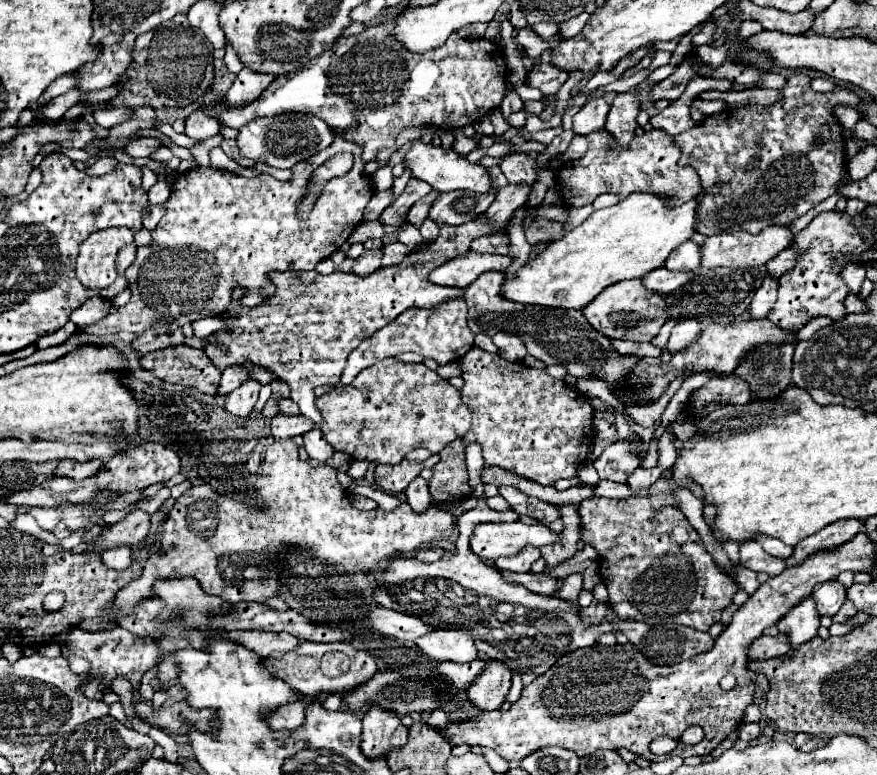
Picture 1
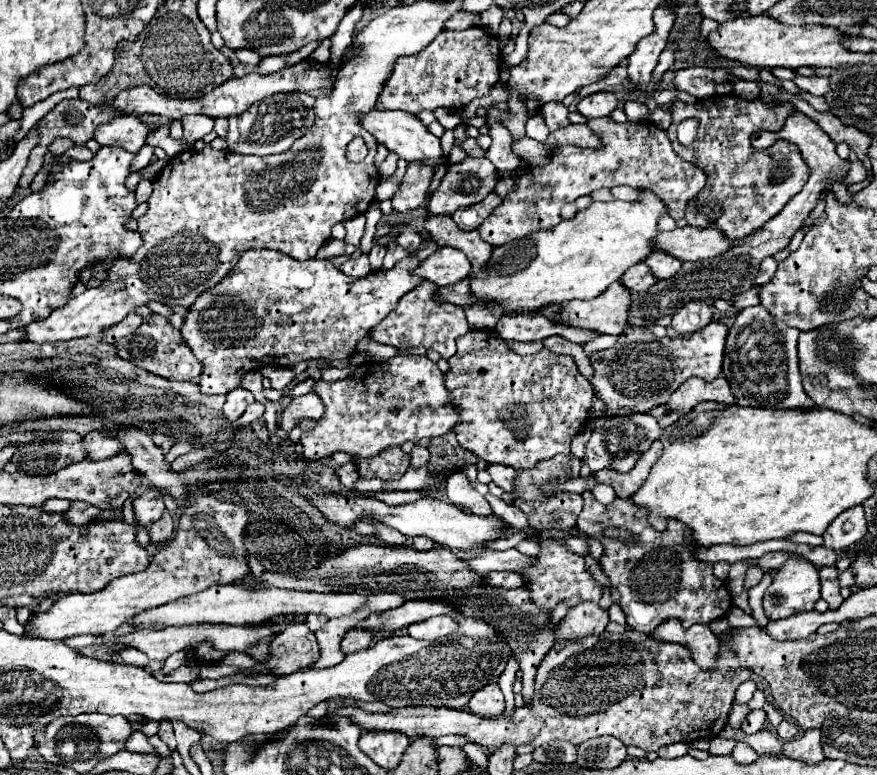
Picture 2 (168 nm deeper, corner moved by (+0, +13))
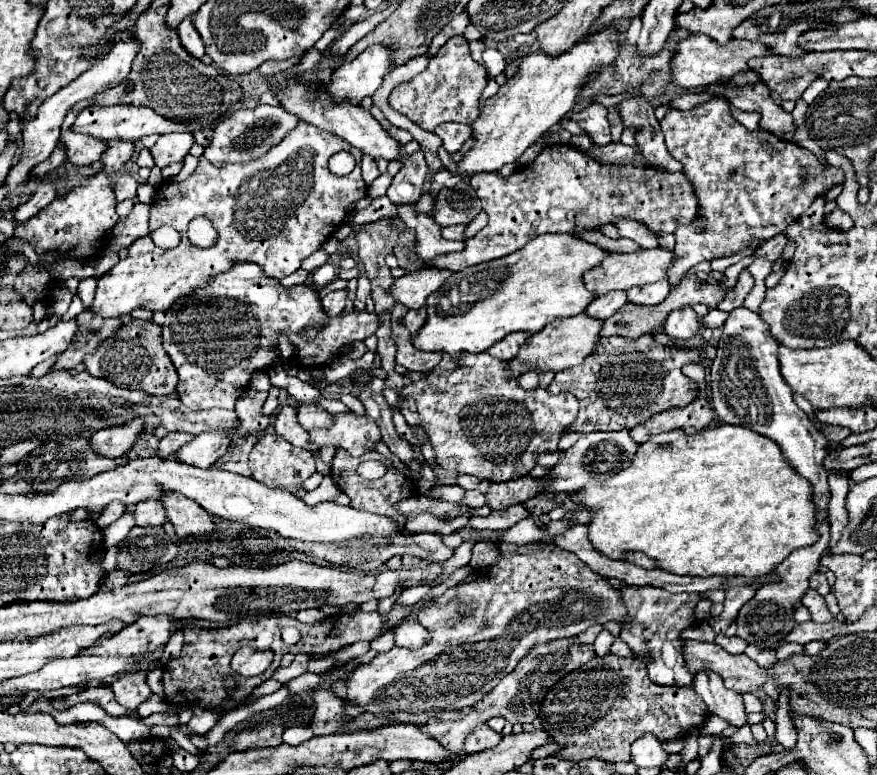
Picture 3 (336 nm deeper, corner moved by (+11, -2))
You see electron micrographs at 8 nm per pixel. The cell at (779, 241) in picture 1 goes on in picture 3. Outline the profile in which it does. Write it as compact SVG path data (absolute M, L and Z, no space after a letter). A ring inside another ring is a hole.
M642 248L634 254L610 254L596 268L588 270L582 276L582 280L584 280L584 286L596 298L608 294L610 290L628 290L628 288L634 288L634 286L644 286L644 284L650 284L650 282L658 282L666 276L666 270L672 264L672 256L674 256L674 252L664 250L664 248L656 248L656 250L644 250Z

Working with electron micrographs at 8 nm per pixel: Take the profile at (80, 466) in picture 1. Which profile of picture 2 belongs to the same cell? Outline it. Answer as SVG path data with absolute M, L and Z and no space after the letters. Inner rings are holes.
M91 431L83 437L83 447L87 449L89 461L109 459L113 455L119 455L123 451L123 445L117 439L107 437L103 431Z

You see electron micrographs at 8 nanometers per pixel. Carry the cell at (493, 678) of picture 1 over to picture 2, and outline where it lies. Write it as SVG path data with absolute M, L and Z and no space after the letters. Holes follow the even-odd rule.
M487 683L485 687L481 687L473 693L467 707L481 717L497 717L505 709L505 699L503 699L503 693L497 683Z

